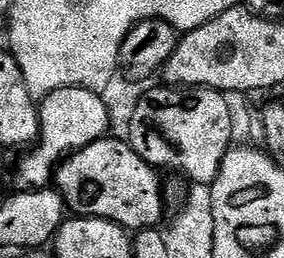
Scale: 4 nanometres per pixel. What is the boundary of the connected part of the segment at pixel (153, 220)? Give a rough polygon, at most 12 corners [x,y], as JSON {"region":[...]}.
{"region":[[104,138],[58,165],[76,217],[128,230],[163,216],[160,173]]}

